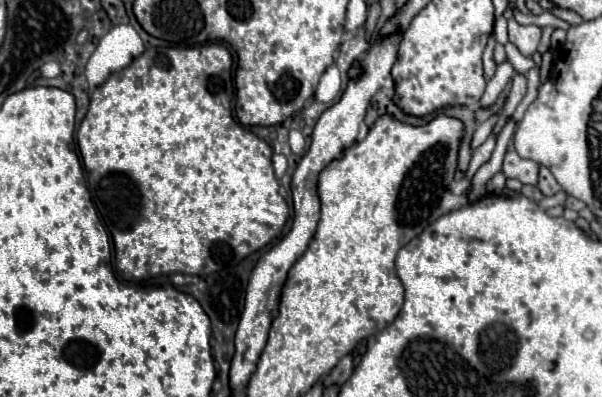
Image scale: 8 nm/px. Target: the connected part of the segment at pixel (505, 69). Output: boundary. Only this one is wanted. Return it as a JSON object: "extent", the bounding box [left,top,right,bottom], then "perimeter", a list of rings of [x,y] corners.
{"extent":[480,60,514,108],"perimeter":[[[504,60],[502,64],[498,64],[498,70],[496,70],[494,78],[488,82],[486,92],[484,92],[484,96],[480,98],[480,108],[490,108],[490,106],[494,106],[496,100],[498,100],[498,96],[502,94],[502,90],[506,90],[508,82],[512,80],[512,76],[514,76],[514,68],[512,68],[512,64],[510,64],[508,60]]]}

